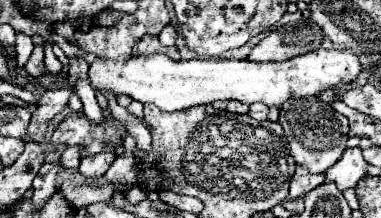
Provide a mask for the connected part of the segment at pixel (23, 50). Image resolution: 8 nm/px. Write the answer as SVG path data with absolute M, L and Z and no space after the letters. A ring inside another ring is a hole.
M18 35L16 37L16 67L22 69L26 65L26 61L30 59L34 49L34 43L28 35Z

